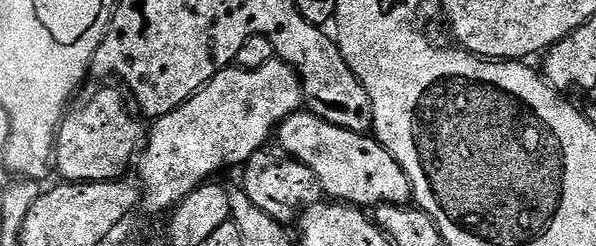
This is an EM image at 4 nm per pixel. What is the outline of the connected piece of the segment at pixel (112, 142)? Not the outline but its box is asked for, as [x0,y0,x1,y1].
[53,89,145,182]

